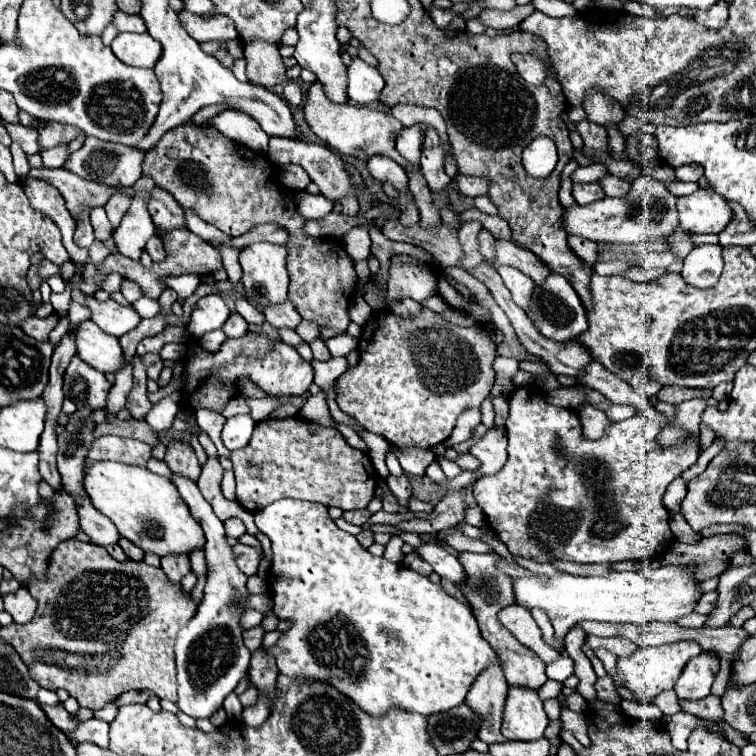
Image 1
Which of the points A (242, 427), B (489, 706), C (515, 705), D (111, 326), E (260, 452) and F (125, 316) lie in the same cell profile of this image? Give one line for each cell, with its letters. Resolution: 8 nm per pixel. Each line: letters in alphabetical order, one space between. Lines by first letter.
A
B
C
D F
E

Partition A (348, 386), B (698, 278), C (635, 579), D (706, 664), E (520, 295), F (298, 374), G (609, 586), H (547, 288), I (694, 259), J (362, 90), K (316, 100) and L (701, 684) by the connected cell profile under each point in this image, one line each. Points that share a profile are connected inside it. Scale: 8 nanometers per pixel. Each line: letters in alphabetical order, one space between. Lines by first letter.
A
B I
C G
D L
E
F
H
J
K

